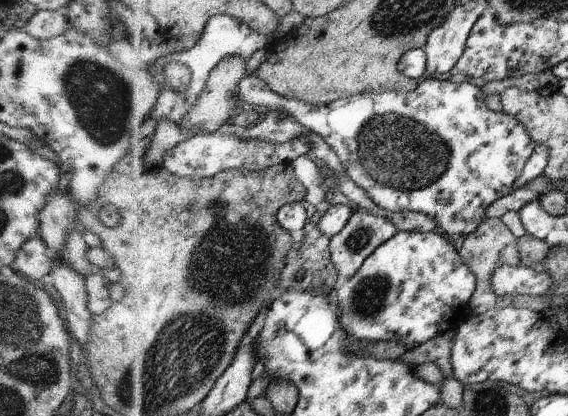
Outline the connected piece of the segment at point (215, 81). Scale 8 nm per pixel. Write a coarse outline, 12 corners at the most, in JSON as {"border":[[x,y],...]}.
{"border":[[245,57],[225,59],[185,117],[183,131],[216,133],[243,104]]}

